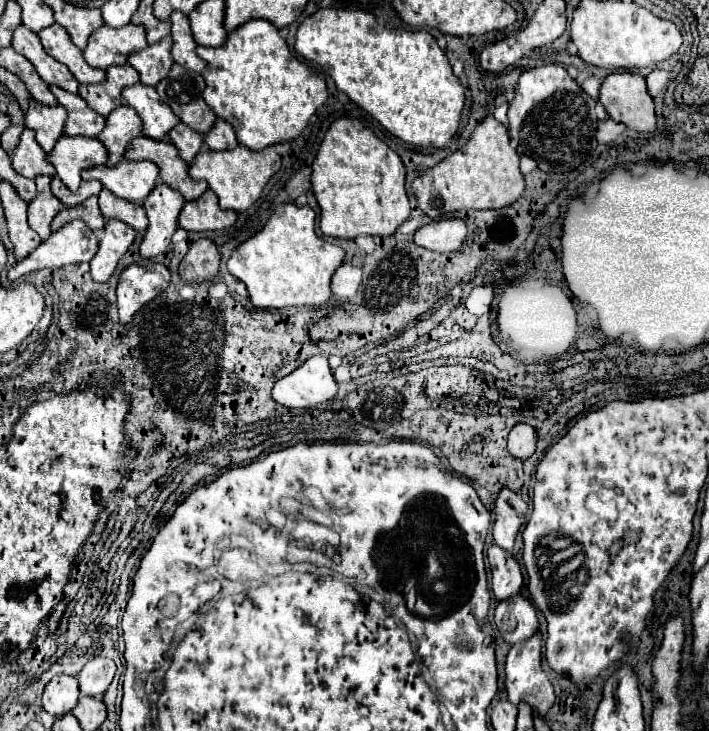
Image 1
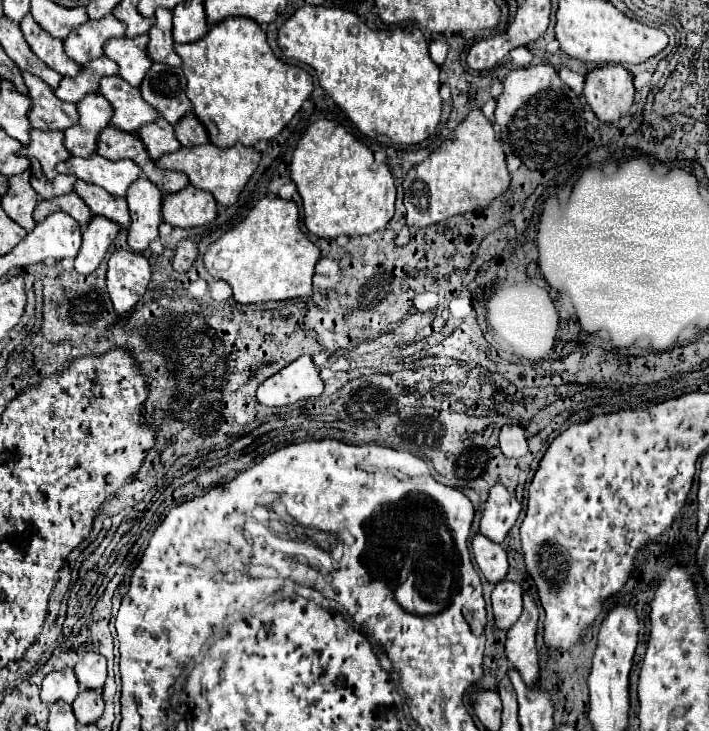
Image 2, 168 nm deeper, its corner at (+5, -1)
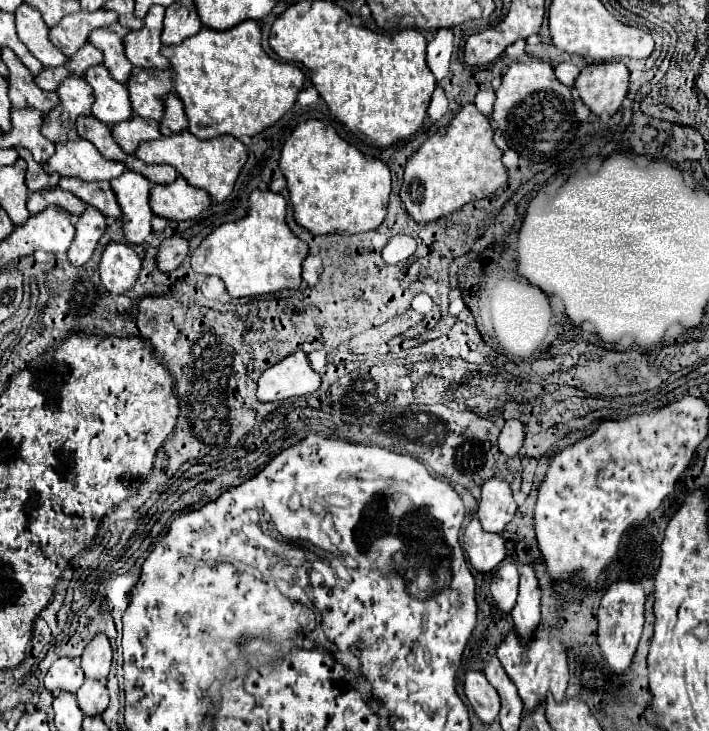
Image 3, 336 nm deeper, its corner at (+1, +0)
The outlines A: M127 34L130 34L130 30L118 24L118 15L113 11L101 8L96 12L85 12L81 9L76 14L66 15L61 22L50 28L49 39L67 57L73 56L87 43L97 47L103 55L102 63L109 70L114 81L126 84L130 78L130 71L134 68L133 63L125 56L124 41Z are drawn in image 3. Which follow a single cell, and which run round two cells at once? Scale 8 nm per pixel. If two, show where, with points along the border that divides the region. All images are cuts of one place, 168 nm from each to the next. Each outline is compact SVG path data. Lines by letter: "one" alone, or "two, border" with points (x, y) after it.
A: two, border (117, 23), (95, 29), (88, 36), (89, 42)

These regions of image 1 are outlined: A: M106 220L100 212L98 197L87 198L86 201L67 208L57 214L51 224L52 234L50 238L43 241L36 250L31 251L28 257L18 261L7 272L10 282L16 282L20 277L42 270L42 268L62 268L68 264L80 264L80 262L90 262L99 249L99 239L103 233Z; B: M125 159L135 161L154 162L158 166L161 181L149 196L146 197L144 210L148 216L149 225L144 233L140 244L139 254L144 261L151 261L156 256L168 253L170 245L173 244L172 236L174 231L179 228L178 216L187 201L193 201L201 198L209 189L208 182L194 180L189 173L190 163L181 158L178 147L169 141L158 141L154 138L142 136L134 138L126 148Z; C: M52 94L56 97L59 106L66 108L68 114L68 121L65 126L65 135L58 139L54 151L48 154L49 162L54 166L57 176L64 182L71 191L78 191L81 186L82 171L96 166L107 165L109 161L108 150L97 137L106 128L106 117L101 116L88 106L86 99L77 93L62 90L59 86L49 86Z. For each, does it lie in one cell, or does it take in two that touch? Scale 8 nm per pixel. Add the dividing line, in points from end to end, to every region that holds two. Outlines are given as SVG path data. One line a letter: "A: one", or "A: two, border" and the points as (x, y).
A: two, border (53, 233), (68, 221), (81, 219), (99, 236)
B: two, border (160, 181), (173, 187), (186, 201)
C: two, border (64, 135), (80, 136), (96, 138)

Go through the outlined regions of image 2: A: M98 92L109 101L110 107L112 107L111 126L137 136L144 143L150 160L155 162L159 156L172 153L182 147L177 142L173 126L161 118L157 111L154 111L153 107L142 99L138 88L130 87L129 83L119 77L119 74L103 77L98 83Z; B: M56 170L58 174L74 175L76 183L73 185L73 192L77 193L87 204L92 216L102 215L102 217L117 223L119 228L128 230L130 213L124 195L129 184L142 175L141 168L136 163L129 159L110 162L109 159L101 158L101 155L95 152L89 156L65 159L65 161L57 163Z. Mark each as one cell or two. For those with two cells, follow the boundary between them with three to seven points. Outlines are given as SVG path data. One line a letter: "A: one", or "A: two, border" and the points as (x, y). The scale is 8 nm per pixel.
A: two, border (159, 117), (143, 124), (134, 134)
B: two, border (76, 180), (80, 179), (102, 186), (111, 194), (123, 196)

